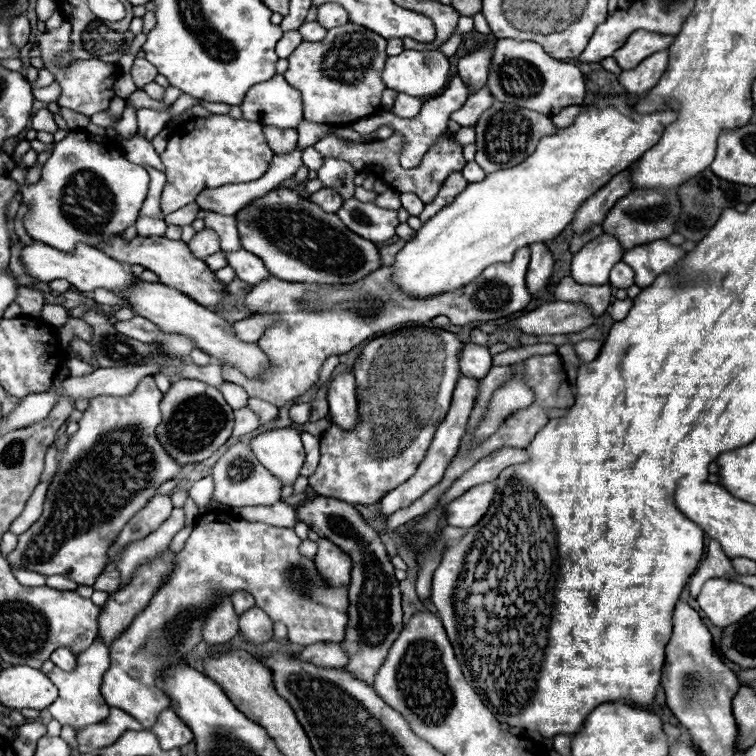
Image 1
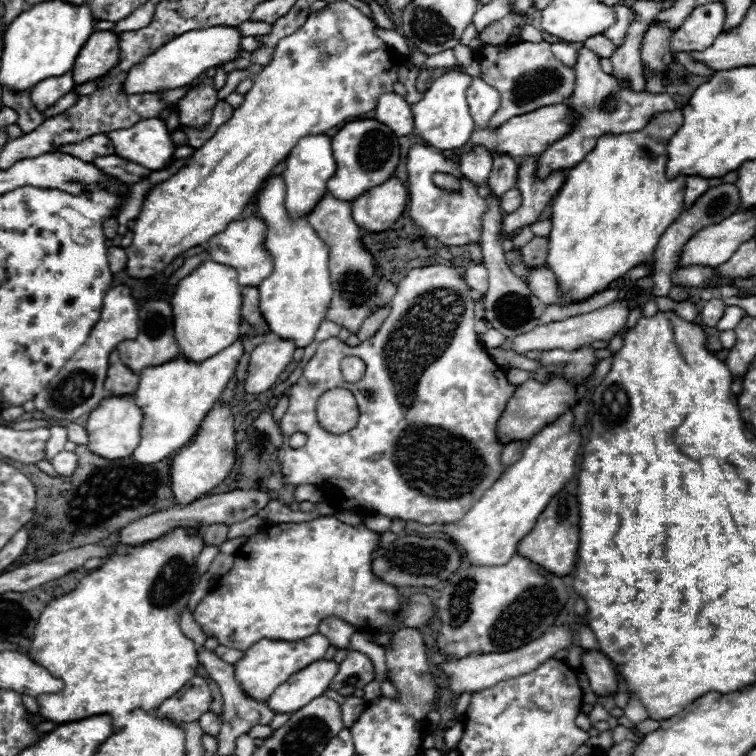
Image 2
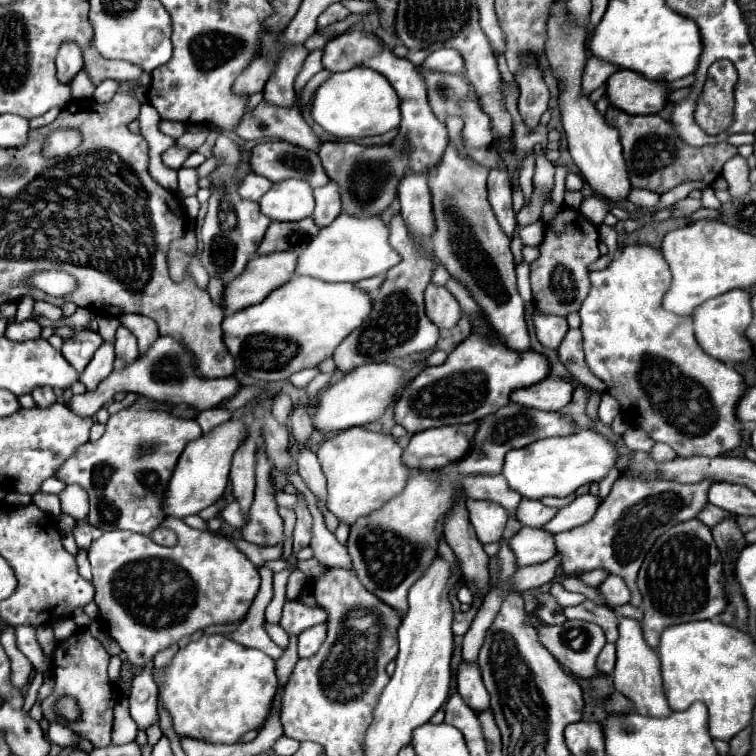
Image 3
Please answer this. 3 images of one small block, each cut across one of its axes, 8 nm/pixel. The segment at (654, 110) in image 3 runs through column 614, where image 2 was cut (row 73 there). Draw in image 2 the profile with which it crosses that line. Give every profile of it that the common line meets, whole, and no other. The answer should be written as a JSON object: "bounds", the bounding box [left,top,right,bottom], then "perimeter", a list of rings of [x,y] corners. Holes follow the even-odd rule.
{"bounds":[72,32,118,84],"perimeter":[[[94,32],[82,46],[80,56],[76,56],[76,66],[72,68],[74,82],[86,84],[106,76],[118,60],[118,36],[110,32]]]}

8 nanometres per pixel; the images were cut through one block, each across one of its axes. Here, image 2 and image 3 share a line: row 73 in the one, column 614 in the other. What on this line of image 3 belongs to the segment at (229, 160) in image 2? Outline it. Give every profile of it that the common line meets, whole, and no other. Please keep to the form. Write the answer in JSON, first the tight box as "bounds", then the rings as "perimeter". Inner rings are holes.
{"bounds":[580,246,748,456],"perimeter":[[[628,246],[606,270],[590,274],[592,288],[580,308],[584,354],[588,368],[606,384],[608,394],[620,402],[626,420],[640,426],[654,442],[668,444],[678,456],[722,456],[742,442],[742,424],[736,408],[748,390],[744,378],[728,364],[708,356],[694,338],[694,324],[686,316],[676,316],[662,306],[662,298],[672,284],[672,274],[662,254],[650,246]]]}

